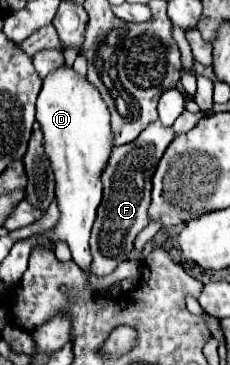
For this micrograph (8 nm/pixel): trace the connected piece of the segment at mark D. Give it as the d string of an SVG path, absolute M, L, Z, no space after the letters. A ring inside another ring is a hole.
M61 66L45 76L43 88L37 98L37 122L43 132L43 150L51 162L53 174L55 174L55 200L59 206L59 220L51 230L45 230L35 236L43 236L49 240L61 240L69 246L73 262L81 270L91 268L91 252L89 252L89 232L93 228L97 208L103 198L103 184L101 174L109 162L111 150L113 150L113 130L109 124L109 108L105 106L99 90L81 74L77 74L69 66Z

